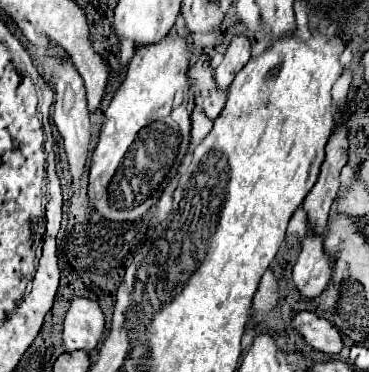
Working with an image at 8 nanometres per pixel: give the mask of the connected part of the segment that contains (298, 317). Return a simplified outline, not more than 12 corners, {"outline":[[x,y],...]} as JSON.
{"outline":[[293,311],[291,325],[313,349],[339,353],[337,329],[315,313]]}

